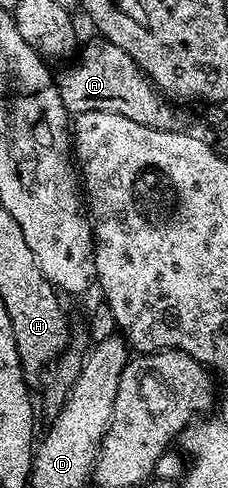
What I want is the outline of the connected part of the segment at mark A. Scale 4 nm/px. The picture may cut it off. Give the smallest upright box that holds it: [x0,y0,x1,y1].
[56,39,177,129]

